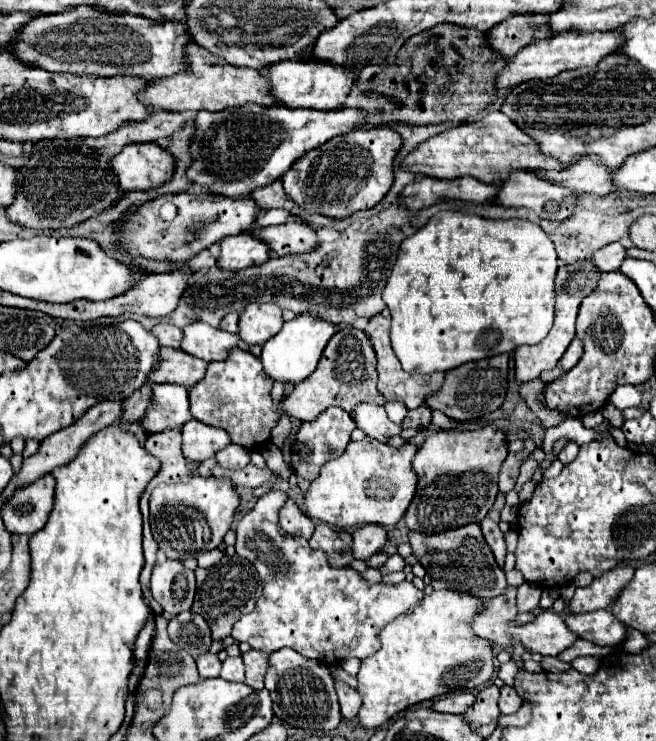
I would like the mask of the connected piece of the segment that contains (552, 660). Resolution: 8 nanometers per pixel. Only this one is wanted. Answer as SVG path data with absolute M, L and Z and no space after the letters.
M543 657L541 661L543 670L550 673L561 673L571 668L570 663L562 662L557 657Z

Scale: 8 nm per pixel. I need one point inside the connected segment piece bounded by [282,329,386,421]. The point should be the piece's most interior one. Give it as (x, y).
(346, 376)

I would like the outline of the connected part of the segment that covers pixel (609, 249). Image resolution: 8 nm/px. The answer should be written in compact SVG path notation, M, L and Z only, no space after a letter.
M612 243L612 245L606 245L594 253L594 263L600 271L618 271L620 263L626 257L628 257L626 247L622 247L620 243Z

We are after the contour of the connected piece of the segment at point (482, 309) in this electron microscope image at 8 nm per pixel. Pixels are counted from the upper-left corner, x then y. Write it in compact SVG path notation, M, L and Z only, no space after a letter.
M440 211L434 217L430 217L430 221L418 229L412 237L404 239L404 243L400 245L398 251L398 259L396 265L392 269L392 275L384 287L384 303L388 305L390 313L392 313L392 347L396 357L402 363L402 369L408 373L436 373L436 371L450 371L454 367L460 367L464 363L470 361L480 361L492 355L500 355L500 353L510 353L520 345L534 345L540 343L554 321L554 277L556 277L556 269L558 269L558 255L554 249L554 243L550 241L550 237L540 229L540 225L530 223L530 221L520 221L520 219L510 219L510 221L494 221L494 219L482 219L478 215L466 215L460 211Z

